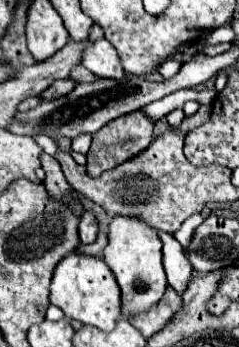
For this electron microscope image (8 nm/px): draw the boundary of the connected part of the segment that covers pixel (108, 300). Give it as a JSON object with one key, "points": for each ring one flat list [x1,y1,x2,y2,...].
{"points":[[70,253,54,269,50,285,50,303,60,307,68,319,76,319,84,325,98,327,100,331,112,331,120,319,120,289,110,267,96,257]]}

